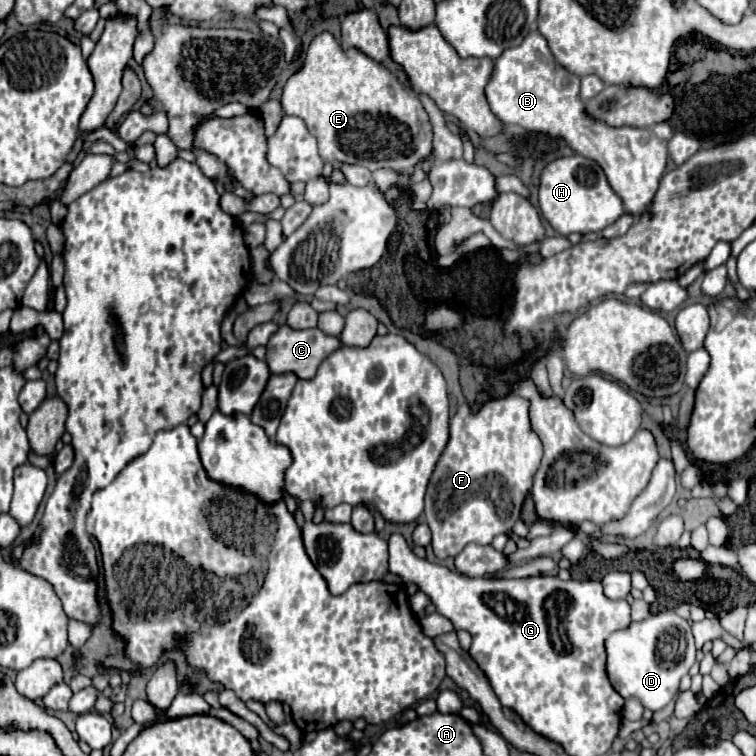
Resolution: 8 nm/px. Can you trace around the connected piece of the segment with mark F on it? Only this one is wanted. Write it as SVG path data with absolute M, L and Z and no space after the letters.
M510 394L510 396L504 396L504 398L488 400L478 412L468 412L468 406L460 406L460 408L456 410L456 414L450 418L450 438L448 438L448 446L444 448L444 454L440 456L440 460L438 460L438 464L436 464L436 470L434 470L432 478L430 478L428 490L426 490L426 508L424 508L424 514L426 514L426 522L428 522L430 530L432 530L432 548L434 548L434 554L442 560L442 558L460 554L460 550L464 550L464 546L470 544L470 542L490 544L494 536L498 536L498 534L508 534L508 532L512 530L512 526L520 520L520 508L522 508L524 496L528 494L528 490L530 490L530 486L532 486L532 476L534 476L534 472L536 472L538 466L540 466L540 458L542 458L542 444L540 444L538 436L534 434L534 430L530 428L528 400Z

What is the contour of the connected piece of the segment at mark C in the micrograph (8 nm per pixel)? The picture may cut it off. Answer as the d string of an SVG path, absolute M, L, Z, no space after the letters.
M282 324L278 332L270 338L266 346L266 362L274 374L294 372L298 378L312 378L320 366L320 362L334 352L342 342L336 336L324 334L320 328L308 328L308 330L292 330L288 324Z

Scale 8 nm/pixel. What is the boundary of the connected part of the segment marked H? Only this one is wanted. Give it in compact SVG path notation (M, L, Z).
M580 154L556 158L548 166L544 166L540 174L538 200L544 220L560 236L568 236L572 232L600 232L614 220L618 220L624 212L620 196L610 188L602 168L594 160L588 160Z

